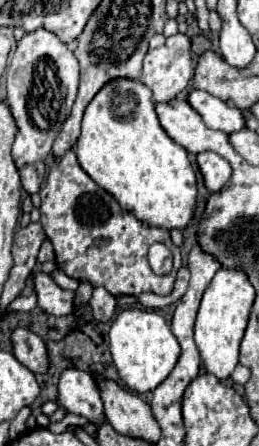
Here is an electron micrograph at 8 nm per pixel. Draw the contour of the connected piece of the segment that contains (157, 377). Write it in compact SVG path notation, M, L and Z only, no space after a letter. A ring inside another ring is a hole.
M125 309L117 315L109 329L109 351L121 381L137 393L153 391L173 371L181 353L165 319L155 311L145 309Z

